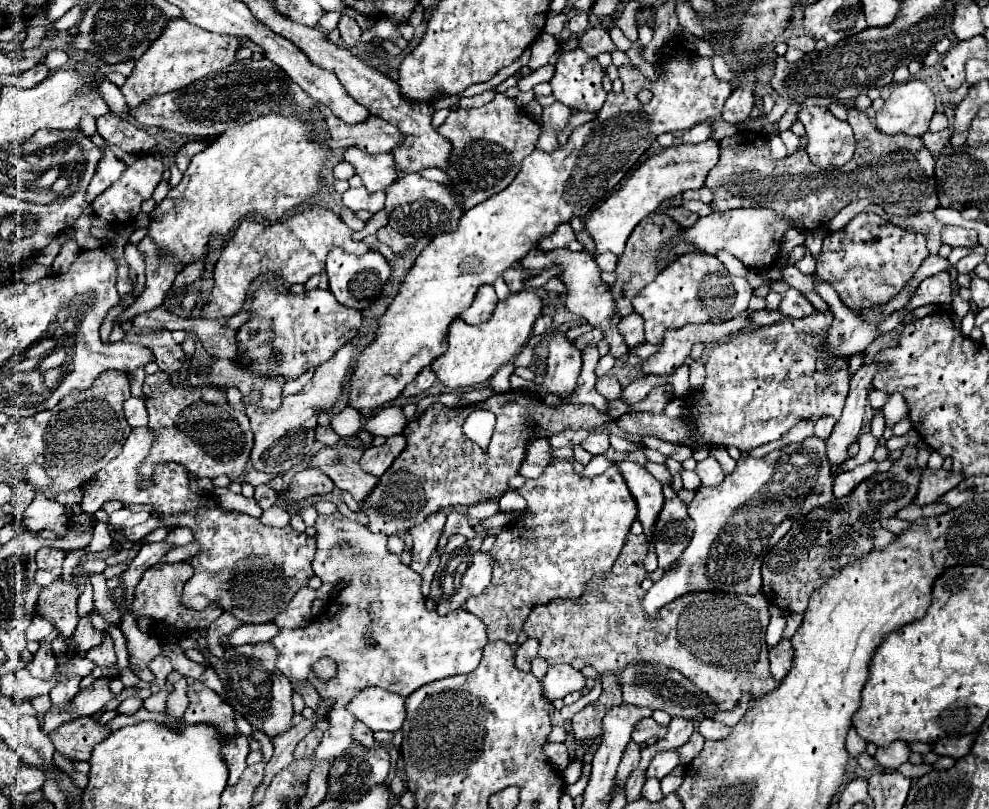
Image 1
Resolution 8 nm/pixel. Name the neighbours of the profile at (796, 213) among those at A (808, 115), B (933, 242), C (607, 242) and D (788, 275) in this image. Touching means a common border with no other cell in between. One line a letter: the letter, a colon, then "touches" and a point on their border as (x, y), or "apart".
A: touches (834, 166)
B: touches (910, 214)
C: touches (715, 165)
D: apart

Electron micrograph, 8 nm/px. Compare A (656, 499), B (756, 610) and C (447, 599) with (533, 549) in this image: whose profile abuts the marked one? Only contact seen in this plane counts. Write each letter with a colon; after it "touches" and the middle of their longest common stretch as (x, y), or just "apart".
A: touches (628, 490)
B: touches (585, 589)
C: touches (488, 584)

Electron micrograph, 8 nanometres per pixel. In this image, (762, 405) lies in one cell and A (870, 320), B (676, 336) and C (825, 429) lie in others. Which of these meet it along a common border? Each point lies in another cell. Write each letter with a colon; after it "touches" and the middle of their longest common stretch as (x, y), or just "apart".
A: touches (827, 337)
B: touches (731, 334)
C: touches (825, 417)

